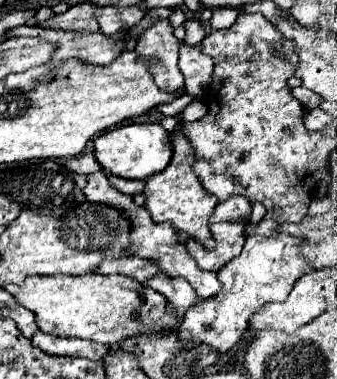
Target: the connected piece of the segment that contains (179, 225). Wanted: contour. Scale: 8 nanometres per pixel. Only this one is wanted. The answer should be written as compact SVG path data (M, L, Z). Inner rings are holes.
M181 114L177 116L177 128L173 130L173 160L171 164L145 180L145 208L149 210L151 218L155 218L155 222L171 222L175 230L183 230L189 234L189 238L197 240L197 242L203 242L203 246L211 248L215 246L215 240L209 232L209 218L213 214L213 208L217 206L217 198L207 194L203 190L203 186L199 184L197 176L193 174L193 162L195 162L195 154L193 154L193 148L189 146L189 140L187 136L181 132L181 124L183 124L183 118Z

